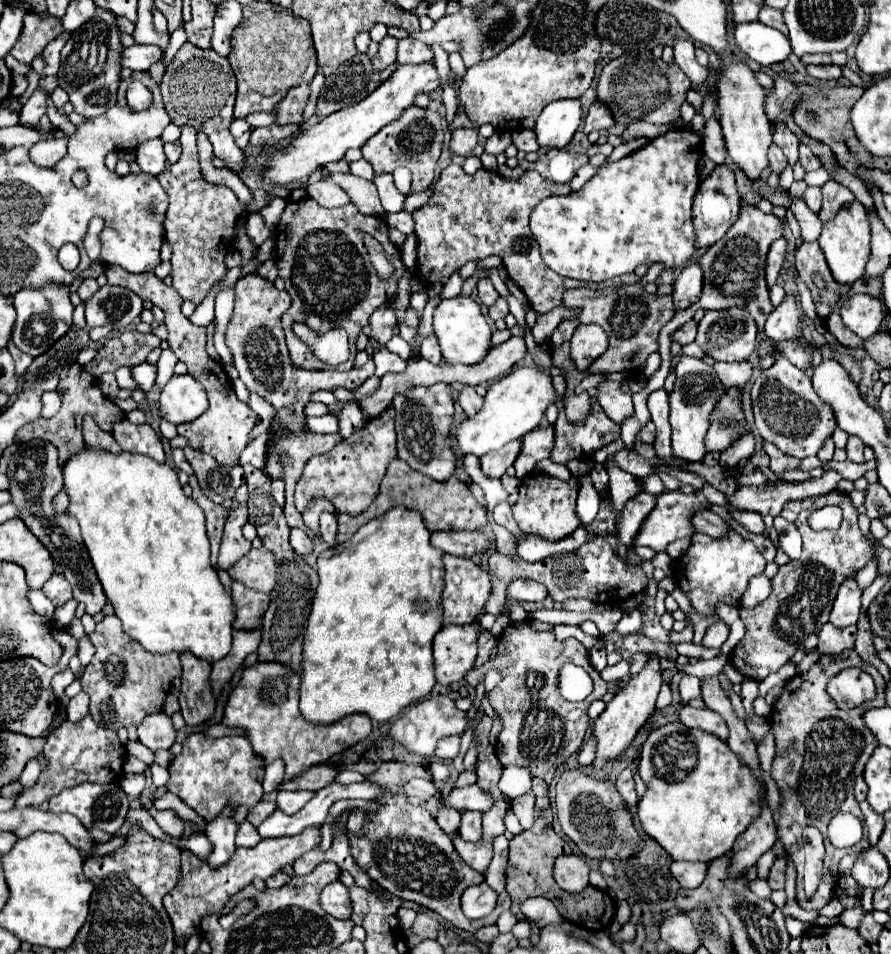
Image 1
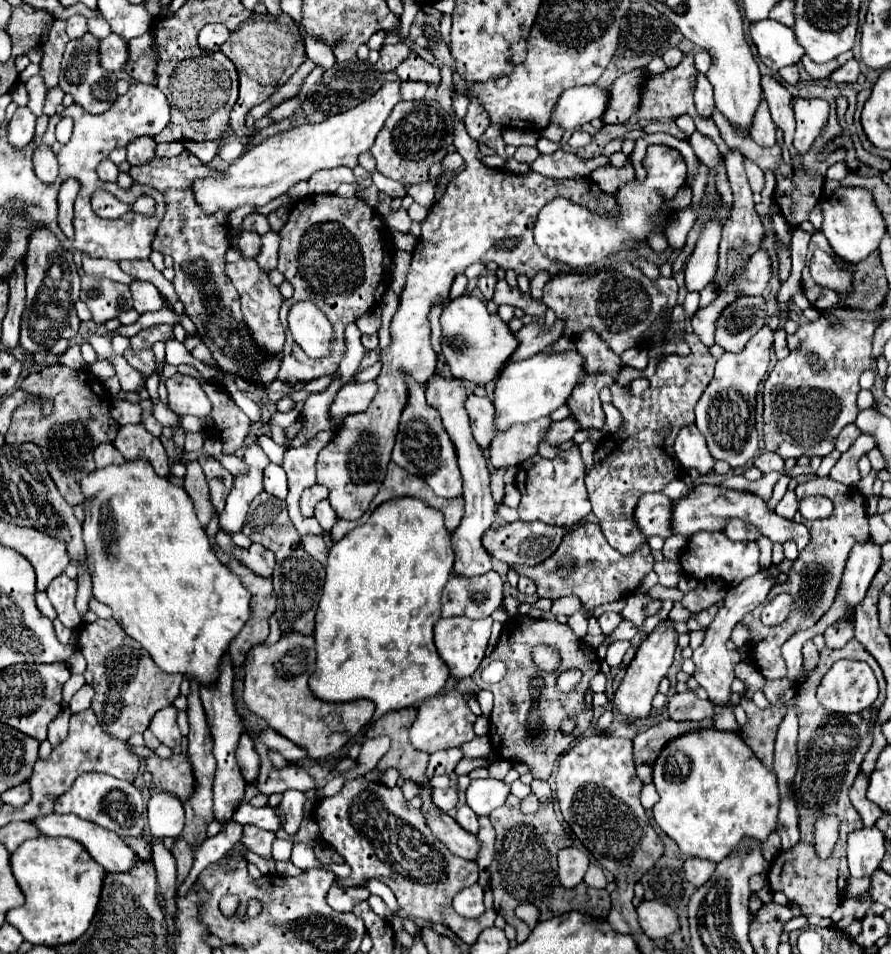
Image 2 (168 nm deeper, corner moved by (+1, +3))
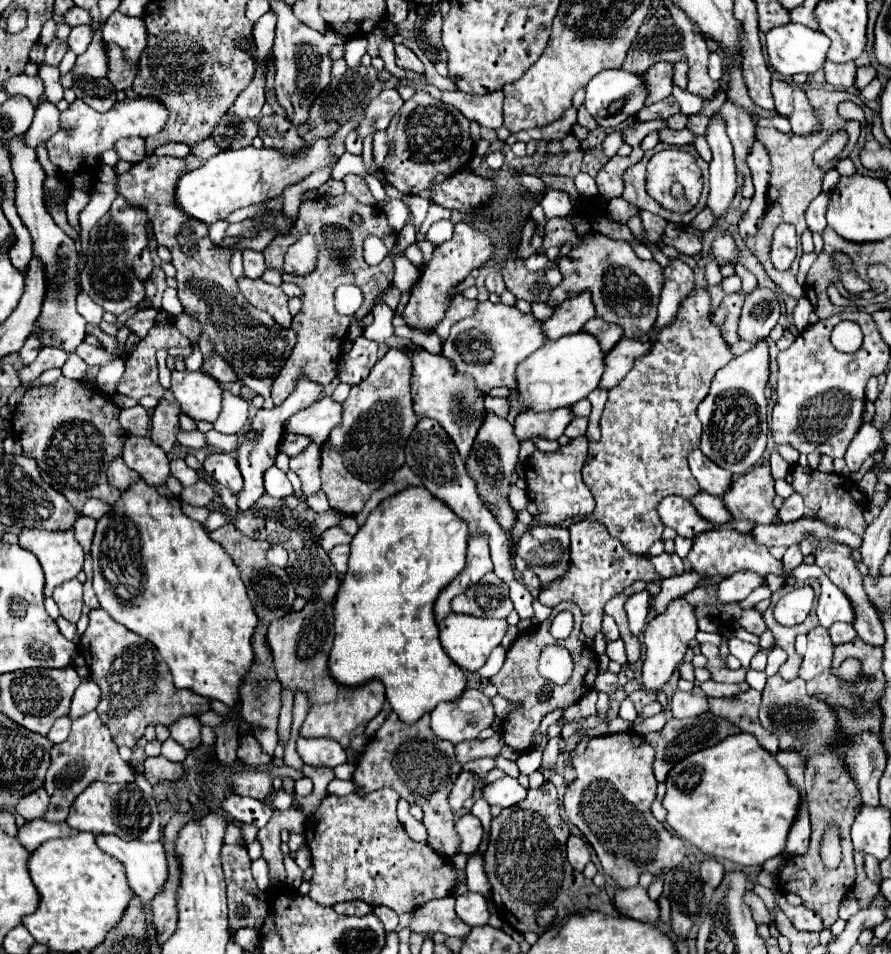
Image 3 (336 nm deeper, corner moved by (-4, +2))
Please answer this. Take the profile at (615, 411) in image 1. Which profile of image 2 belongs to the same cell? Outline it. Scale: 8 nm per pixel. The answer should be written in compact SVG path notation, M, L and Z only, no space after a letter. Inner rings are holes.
M583 331L581 335L573 337L573 343L579 353L583 353L587 361L587 373L611 373L615 375L621 367L619 355L611 351L611 347L595 333L595 331Z

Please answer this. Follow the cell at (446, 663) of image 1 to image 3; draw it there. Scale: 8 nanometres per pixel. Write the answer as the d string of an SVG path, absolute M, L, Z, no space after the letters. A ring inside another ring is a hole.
M448 614L444 622L440 622L440 642L446 650L446 654L464 670L464 672L476 672L484 666L486 658L490 656L492 648L498 646L506 634L506 620L488 620L488 618L476 618L476 616L460 616L460 614Z

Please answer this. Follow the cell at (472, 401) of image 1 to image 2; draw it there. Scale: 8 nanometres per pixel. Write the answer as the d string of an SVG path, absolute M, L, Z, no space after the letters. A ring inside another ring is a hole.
M469 395L469 399L465 401L465 409L471 417L471 429L473 429L475 441L479 443L481 449L487 449L491 445L493 437L497 435L493 403L487 397Z

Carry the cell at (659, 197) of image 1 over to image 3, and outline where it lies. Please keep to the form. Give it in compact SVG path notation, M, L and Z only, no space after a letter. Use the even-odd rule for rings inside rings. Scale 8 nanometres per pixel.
M662 150L662 152L656 152L650 162L648 162L648 172L646 172L646 186L650 190L650 196L654 198L663 208L684 214L684 212L690 211L699 201L702 191L702 172L700 168L696 166L694 158L688 154L688 152L682 152L682 150ZM672 182L679 182L684 190L685 195L682 198L675 199L670 196L670 186Z

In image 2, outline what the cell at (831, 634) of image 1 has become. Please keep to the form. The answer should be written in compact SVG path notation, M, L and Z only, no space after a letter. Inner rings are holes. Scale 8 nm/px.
M839 619L837 623L833 623L825 629L825 645L831 649L839 649L853 639L853 633L855 633L853 623Z

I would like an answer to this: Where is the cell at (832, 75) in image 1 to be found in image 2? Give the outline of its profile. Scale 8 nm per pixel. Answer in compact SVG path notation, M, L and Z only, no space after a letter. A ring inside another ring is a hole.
M855 59L847 61L847 65L843 65L843 69L837 69L833 75L831 75L831 81L835 83L857 83L861 75L861 67Z

